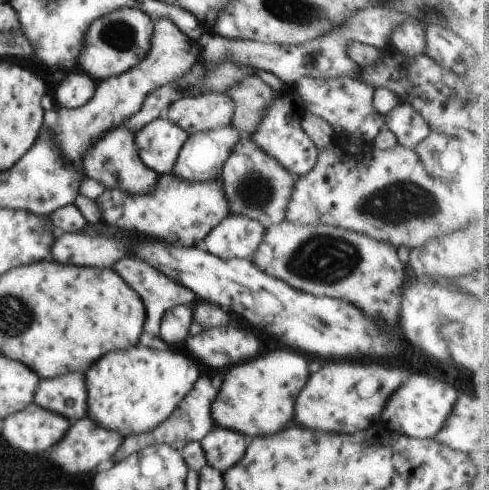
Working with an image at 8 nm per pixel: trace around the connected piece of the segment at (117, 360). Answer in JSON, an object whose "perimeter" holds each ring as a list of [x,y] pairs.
{"perimeter":[[[132,346],[130,350],[114,350],[102,356],[84,373],[88,393],[86,417],[125,437],[154,430],[176,410],[203,371],[185,351],[174,352],[173,349]]]}

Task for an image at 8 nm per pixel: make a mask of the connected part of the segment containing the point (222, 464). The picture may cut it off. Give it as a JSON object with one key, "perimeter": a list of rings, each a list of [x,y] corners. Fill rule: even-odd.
{"perimeter":[[[214,426],[199,442],[207,464],[222,474],[228,468],[232,468],[238,460],[242,460],[246,450],[246,438],[242,434],[220,428],[220,426]]]}

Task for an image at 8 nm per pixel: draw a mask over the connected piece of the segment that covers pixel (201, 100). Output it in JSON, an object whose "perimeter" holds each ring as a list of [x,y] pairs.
{"perimeter":[[[212,92],[174,101],[167,110],[167,119],[180,125],[189,135],[232,125],[234,102],[228,94]]]}

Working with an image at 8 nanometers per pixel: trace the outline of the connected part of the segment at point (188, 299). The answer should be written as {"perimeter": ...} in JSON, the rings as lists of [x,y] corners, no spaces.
{"perimeter":[[[122,258],[116,266],[116,272],[126,280],[126,284],[130,288],[134,288],[145,306],[146,311],[146,322],[144,324],[144,332],[152,335],[153,337],[160,336],[160,324],[162,324],[162,316],[172,310],[174,306],[180,306],[184,304],[195,305],[198,302],[197,296],[188,290],[185,286],[180,286],[178,282],[174,282],[173,278],[168,278],[165,274],[162,274],[161,270],[156,270],[150,264],[142,262],[142,260],[136,260],[136,258]]]}

